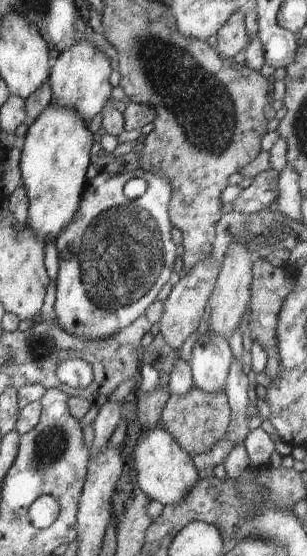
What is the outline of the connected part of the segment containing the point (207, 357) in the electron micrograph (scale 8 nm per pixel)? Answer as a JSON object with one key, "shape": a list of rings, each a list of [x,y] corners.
{"shape":[[[205,333],[197,338],[190,361],[193,382],[205,393],[225,393],[234,355],[221,335]]]}

